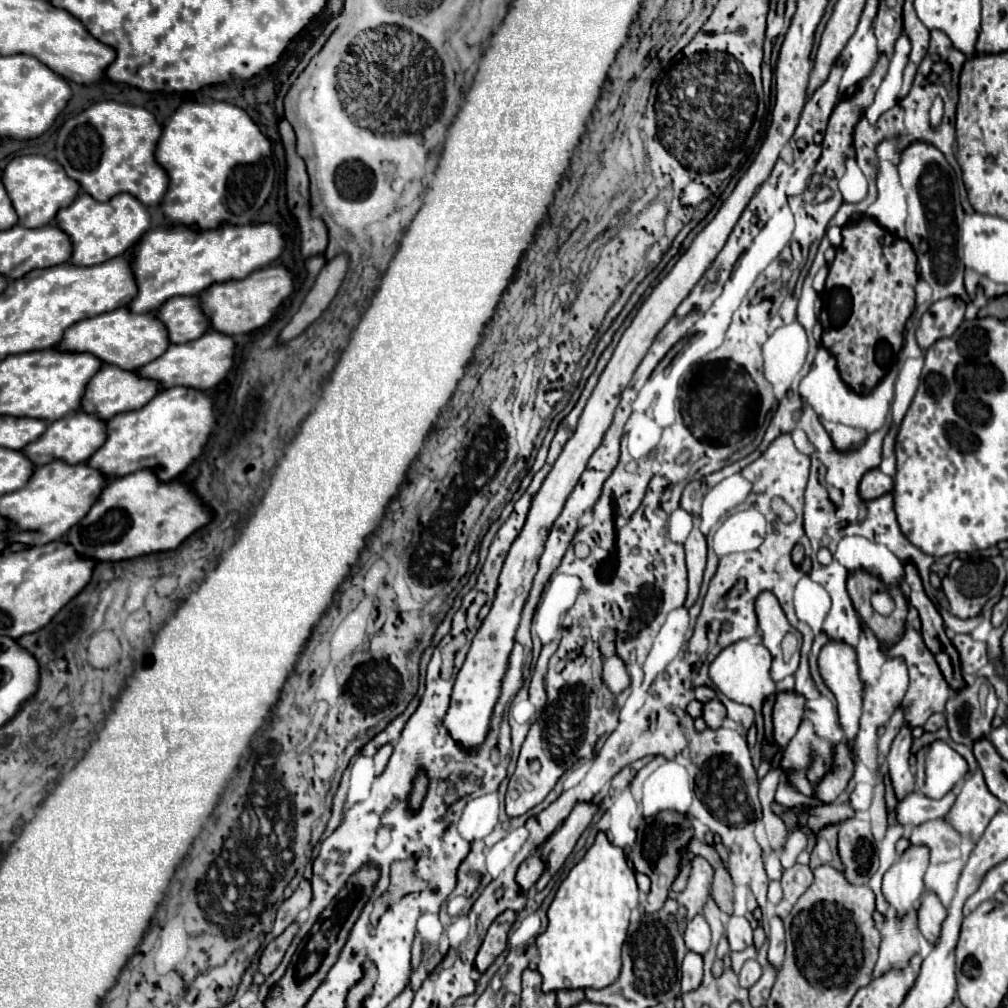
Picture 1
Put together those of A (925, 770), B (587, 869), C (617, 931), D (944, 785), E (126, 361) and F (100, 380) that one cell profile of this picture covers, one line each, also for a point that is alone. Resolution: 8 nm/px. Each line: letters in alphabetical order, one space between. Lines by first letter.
A D
B C
E
F

